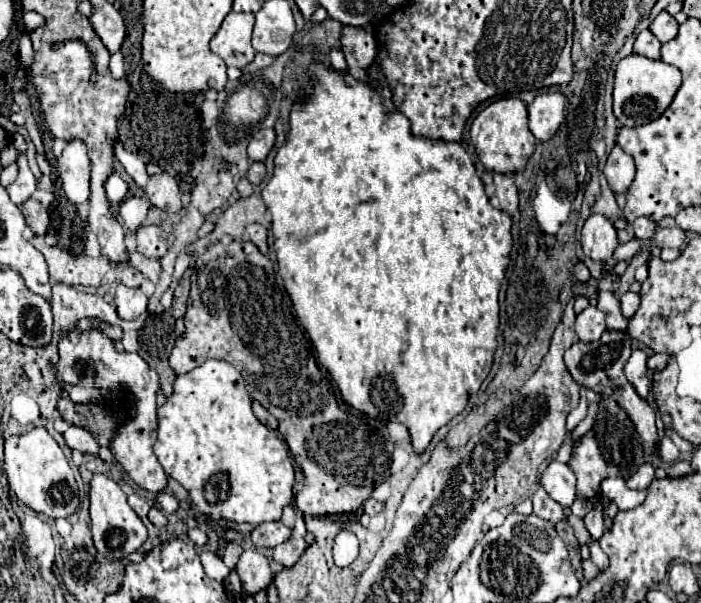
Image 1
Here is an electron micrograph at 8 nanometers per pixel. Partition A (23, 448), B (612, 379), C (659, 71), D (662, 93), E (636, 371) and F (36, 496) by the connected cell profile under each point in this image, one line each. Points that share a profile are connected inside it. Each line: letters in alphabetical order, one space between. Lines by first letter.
A F
B
C D
E

